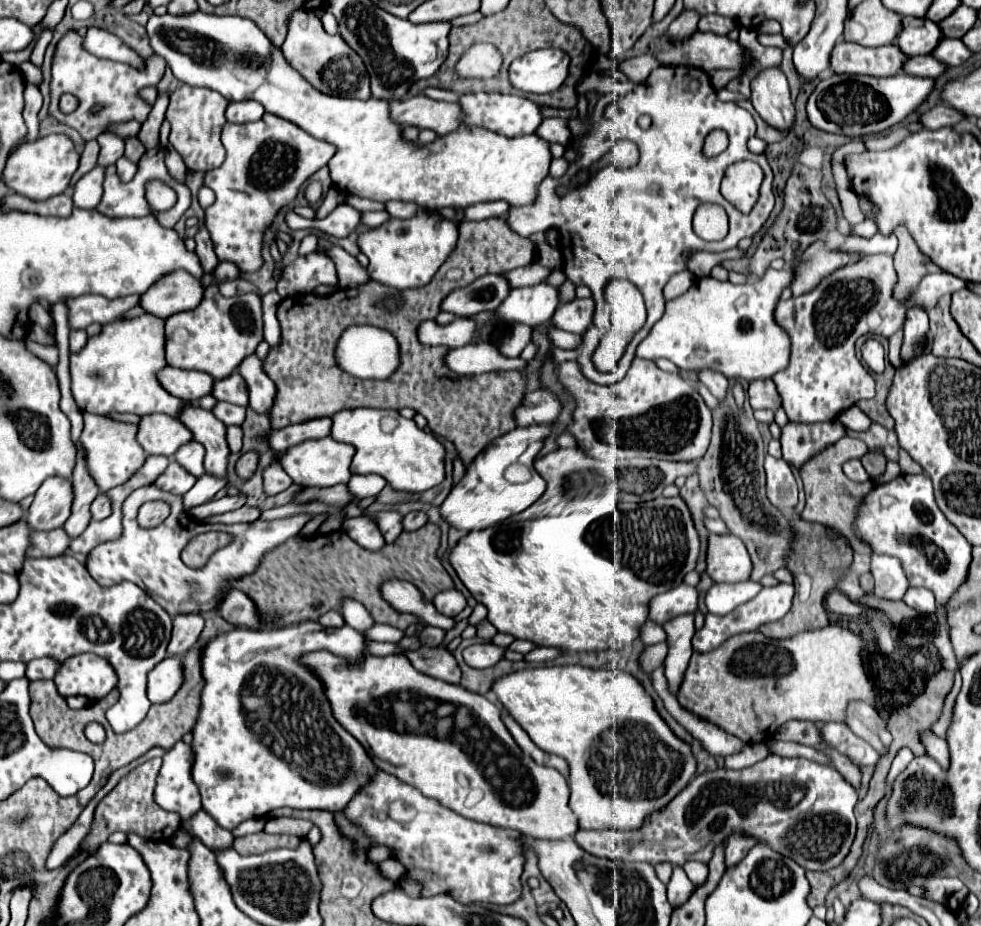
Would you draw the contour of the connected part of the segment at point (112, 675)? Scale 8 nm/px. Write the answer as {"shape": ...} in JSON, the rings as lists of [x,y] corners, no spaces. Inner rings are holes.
{"shape":[[[82,653],[58,669],[54,683],[62,697],[104,697],[118,687],[118,675],[106,659],[94,653]]]}

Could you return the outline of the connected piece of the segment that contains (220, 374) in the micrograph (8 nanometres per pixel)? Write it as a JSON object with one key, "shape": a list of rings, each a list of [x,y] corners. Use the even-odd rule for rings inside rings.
{"shape":[[[218,263],[212,271],[212,276],[219,282],[211,285],[204,291],[202,303],[186,313],[176,313],[166,319],[166,361],[172,367],[180,369],[196,369],[210,373],[214,379],[226,379],[226,375],[232,375],[238,369],[238,363],[246,359],[246,355],[256,353],[256,347],[260,341],[264,341],[264,321],[262,321],[262,297],[258,293],[244,293],[236,297],[222,297],[219,286],[221,283],[238,279],[242,275],[240,267],[234,267],[234,263]]]}

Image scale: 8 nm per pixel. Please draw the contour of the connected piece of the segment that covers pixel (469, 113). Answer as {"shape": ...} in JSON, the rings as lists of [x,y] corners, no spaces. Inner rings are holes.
{"shape":[[[480,91],[480,93],[462,95],[460,103],[464,109],[464,117],[462,117],[464,125],[480,125],[480,127],[486,127],[490,131],[496,131],[496,133],[502,133],[508,137],[534,133],[540,127],[540,123],[544,121],[538,103],[534,103],[526,97],[518,97],[518,95],[500,95],[500,93]]]}

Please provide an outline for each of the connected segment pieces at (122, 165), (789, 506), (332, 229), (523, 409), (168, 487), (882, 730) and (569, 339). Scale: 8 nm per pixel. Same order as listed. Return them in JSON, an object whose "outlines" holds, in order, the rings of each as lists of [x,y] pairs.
{"outlines":[[[[120,157],[120,159],[116,161],[116,169],[118,169],[118,177],[120,177],[122,181],[130,181],[130,179],[136,175],[138,165],[132,163],[132,161],[126,159],[126,157]]],[[[766,455],[766,491],[772,505],[780,511],[792,511],[798,503],[798,483],[792,475],[790,465],[784,459],[774,459]]],[[[348,203],[338,205],[328,217],[324,219],[314,219],[312,229],[318,229],[326,235],[334,235],[338,239],[348,237],[358,225],[362,225],[362,213]]],[[[538,389],[528,393],[522,405],[516,411],[518,425],[532,425],[532,423],[548,423],[554,421],[562,411],[562,401],[550,389]]],[[[170,463],[168,469],[156,479],[156,487],[162,491],[170,491],[170,493],[178,493],[184,495],[186,491],[190,491],[194,487],[196,479],[194,475],[190,475],[186,469],[182,469],[180,463]]],[[[850,703],[846,725],[864,741],[868,741],[880,755],[888,753],[892,735],[886,729],[886,719],[880,717],[878,709],[868,703]]],[[[550,329],[550,339],[560,347],[560,349],[572,349],[582,341],[582,335],[574,335],[574,333],[566,333],[560,329]]]]}

